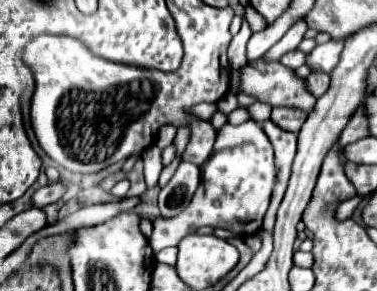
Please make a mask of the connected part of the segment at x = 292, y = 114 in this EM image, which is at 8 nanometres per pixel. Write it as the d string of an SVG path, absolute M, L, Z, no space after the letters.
M273 108L271 120L279 128L297 134L301 130L301 126L305 124L305 120L307 120L307 112L303 112L299 108Z

